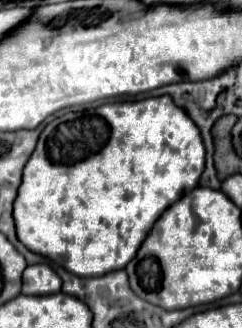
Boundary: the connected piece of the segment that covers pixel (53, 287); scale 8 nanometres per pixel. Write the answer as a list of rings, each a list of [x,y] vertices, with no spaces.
[[[29,265],[23,273],[23,293],[25,295],[53,295],[61,291],[59,275],[47,265]]]

